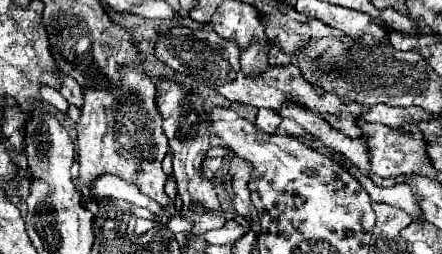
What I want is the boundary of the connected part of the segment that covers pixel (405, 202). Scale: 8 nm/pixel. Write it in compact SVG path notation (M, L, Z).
M397 184L393 188L385 188L381 190L383 194L379 194L379 198L375 202L385 202L385 204L391 204L395 208L401 208L405 210L407 214L411 214L411 218L415 218L417 214L417 206L415 206L415 198L411 194L411 186L407 184Z

